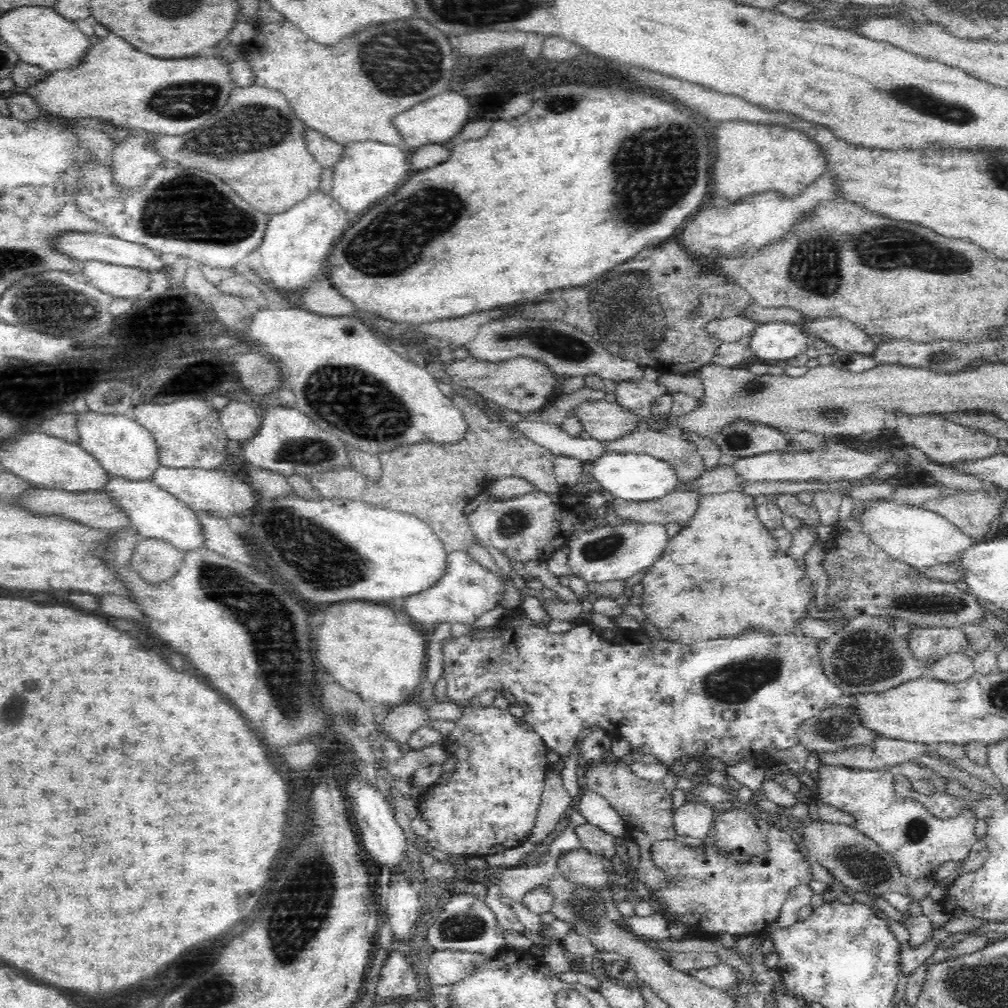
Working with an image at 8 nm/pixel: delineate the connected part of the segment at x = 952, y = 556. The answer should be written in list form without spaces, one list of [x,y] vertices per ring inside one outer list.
[[[869,501],[862,514],[862,527],[871,539],[892,557],[918,568],[932,568],[940,564],[952,565],[962,558],[966,550],[976,546],[978,538],[964,533],[946,517],[922,507],[908,506],[896,501]]]

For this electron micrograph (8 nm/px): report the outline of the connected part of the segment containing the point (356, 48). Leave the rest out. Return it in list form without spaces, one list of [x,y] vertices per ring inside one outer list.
[[[420,16],[370,24],[366,30],[362,27],[362,30],[328,46],[308,40],[288,19],[258,23],[256,36],[251,44],[244,46],[241,54],[250,64],[256,86],[278,90],[306,127],[314,128],[344,146],[360,139],[372,139],[403,148],[401,136],[393,128],[391,118],[423,100],[446,92],[454,62],[446,36]]]

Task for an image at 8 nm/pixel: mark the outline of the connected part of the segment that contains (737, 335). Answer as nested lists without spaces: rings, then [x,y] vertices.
[[[743,314],[708,323],[706,331],[710,331],[721,341],[740,341],[741,344],[748,346],[751,335],[761,325],[761,323],[755,322]]]

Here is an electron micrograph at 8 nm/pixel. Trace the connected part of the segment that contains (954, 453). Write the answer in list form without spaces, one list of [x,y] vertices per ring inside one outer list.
[[[893,412],[893,414],[895,429],[902,438],[902,442],[922,450],[928,458],[932,458],[936,462],[946,462],[946,464],[954,465],[958,462],[989,458],[1003,452],[997,438],[988,436],[981,430],[956,424],[946,416],[902,414],[902,412]]]

